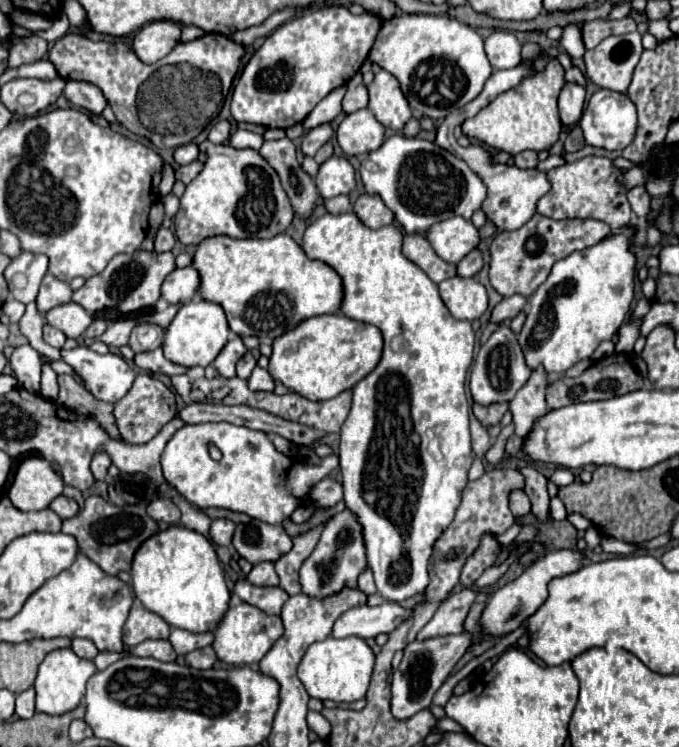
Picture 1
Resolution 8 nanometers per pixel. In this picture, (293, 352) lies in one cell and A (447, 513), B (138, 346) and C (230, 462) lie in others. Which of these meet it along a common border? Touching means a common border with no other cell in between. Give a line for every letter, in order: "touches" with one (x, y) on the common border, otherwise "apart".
A: touches (382, 339)
B: apart
C: apart

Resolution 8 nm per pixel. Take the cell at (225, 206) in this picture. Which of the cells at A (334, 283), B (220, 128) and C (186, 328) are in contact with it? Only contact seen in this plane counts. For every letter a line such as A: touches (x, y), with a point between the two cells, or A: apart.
A: touches (239, 238)
B: touches (215, 143)
C: apart

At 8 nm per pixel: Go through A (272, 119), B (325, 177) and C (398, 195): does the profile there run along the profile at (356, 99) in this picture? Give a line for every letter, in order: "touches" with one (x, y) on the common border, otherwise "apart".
A: touches (352, 76)
B: apart
C: apart

